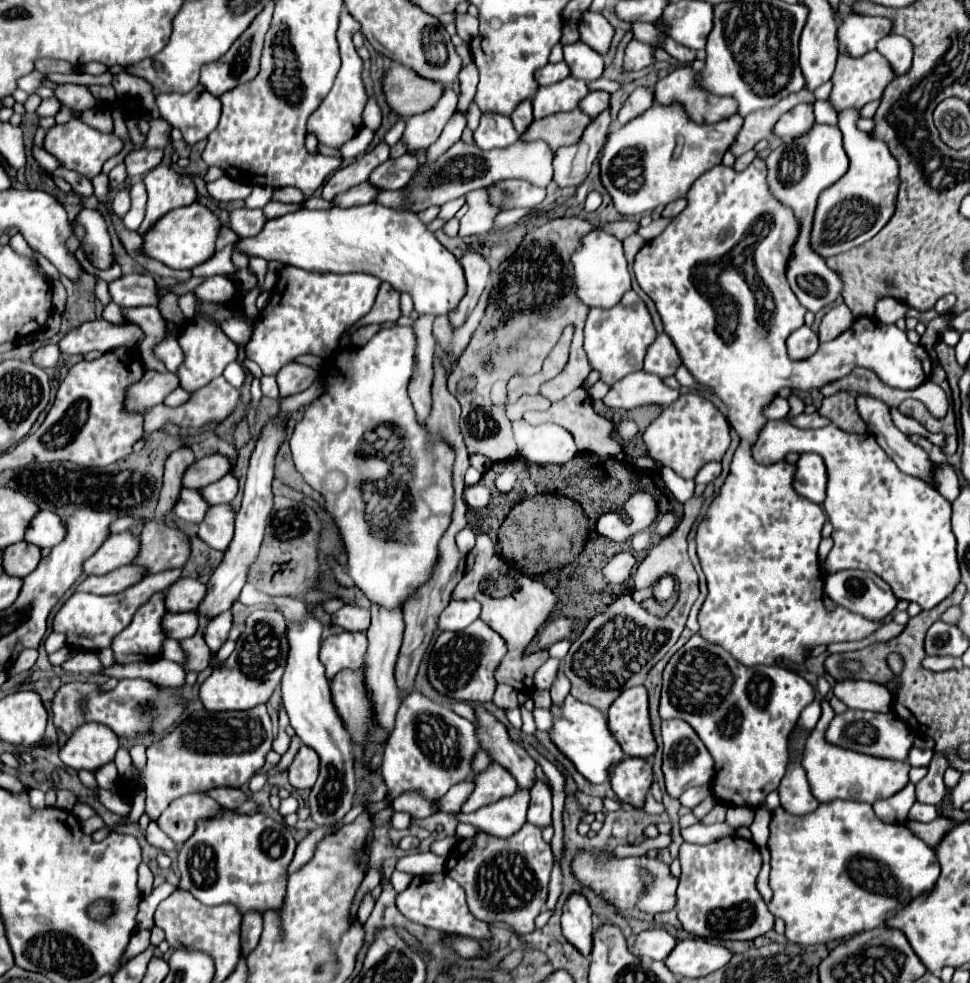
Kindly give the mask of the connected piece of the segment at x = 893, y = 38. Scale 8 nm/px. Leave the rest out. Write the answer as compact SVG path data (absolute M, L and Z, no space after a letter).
M897 34L885 36L883 40L877 42L877 50L891 62L897 76L909 70L911 58L913 58L913 46L905 36L897 36Z

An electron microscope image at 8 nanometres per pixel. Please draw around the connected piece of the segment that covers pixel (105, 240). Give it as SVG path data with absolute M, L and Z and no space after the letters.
M83 208L77 214L77 220L85 226L87 236L85 236L85 250L89 260L101 268L107 270L115 264L115 254L113 254L113 246L111 246L111 238L107 232L107 224L103 222L101 212L97 210L89 210Z

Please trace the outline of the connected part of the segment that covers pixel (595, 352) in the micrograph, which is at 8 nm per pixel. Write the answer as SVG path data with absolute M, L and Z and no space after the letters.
M629 290L619 304L613 308L591 308L585 322L585 354L593 370L599 372L601 382L607 386L613 386L617 380L625 378L631 372L637 372L643 368L645 350L651 346L651 342L657 338L657 332L653 328L651 316L643 304L643 300Z

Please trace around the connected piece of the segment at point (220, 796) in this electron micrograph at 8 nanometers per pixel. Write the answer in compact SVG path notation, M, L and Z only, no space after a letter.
M215 788L207 794L215 802L219 802L223 808L239 808L245 802L245 794L241 790L233 790L233 788Z

